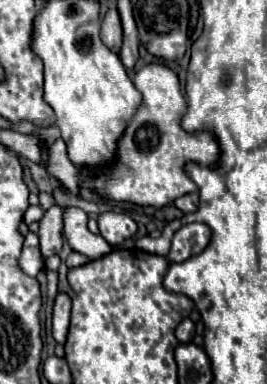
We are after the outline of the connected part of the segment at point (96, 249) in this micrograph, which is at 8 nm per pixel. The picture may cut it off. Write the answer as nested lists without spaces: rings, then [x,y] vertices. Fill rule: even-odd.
[[[67,206],[63,212],[63,226],[65,226],[63,228],[65,238],[75,252],[81,252],[81,254],[89,256],[91,260],[101,258],[111,252],[111,246],[99,234],[89,232],[87,214],[81,208]]]

